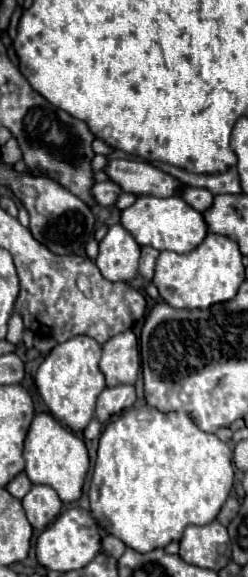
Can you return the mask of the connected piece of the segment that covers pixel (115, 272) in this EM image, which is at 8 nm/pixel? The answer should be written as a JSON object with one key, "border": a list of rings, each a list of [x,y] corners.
{"border":[[[113,224],[99,242],[99,256],[95,264],[101,276],[111,282],[131,280],[137,274],[139,252],[141,246],[133,240],[133,236],[121,224]]]}

